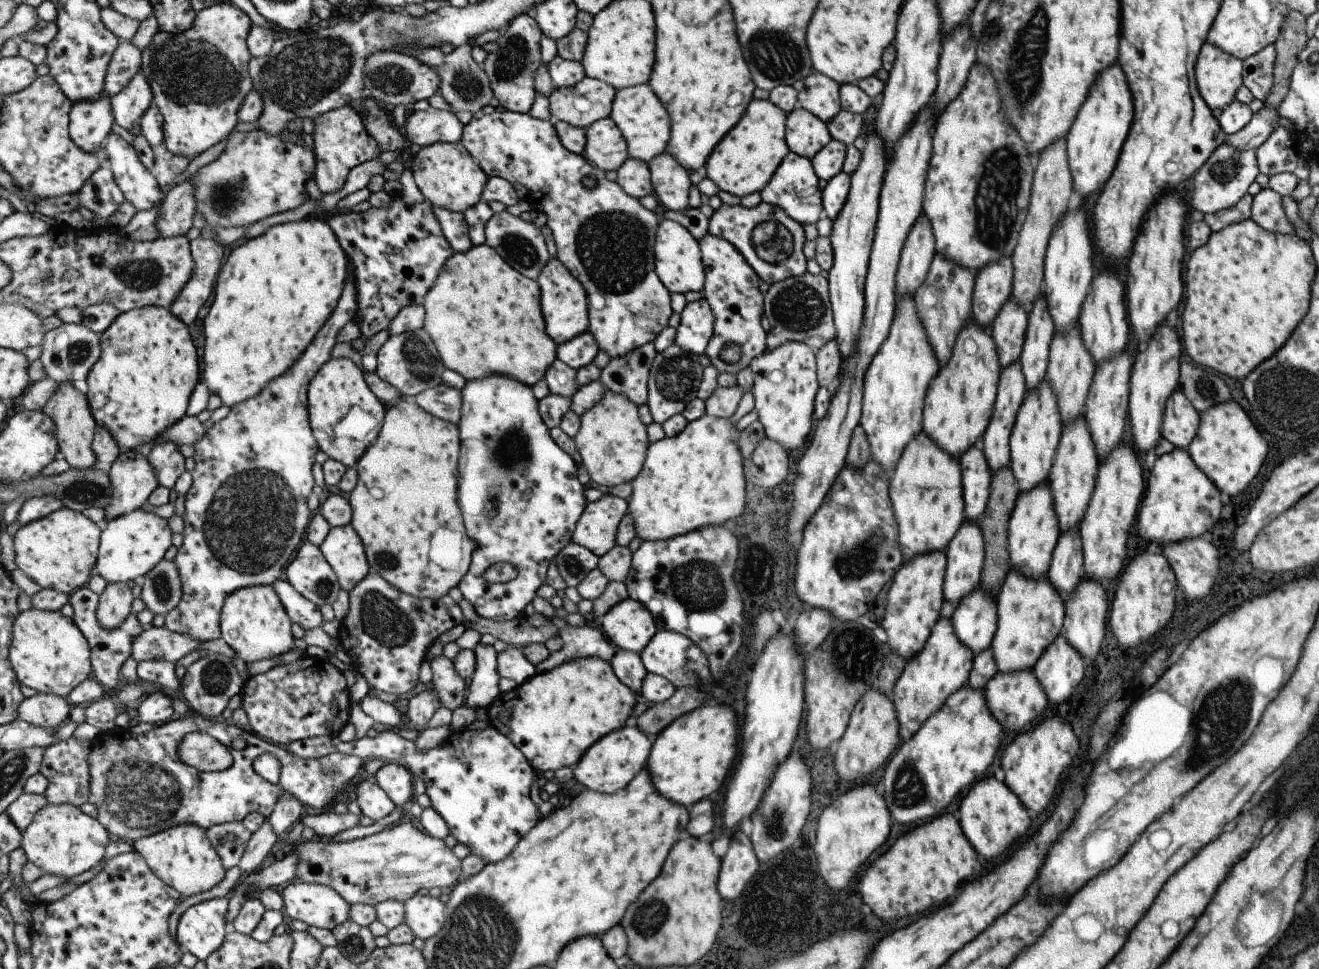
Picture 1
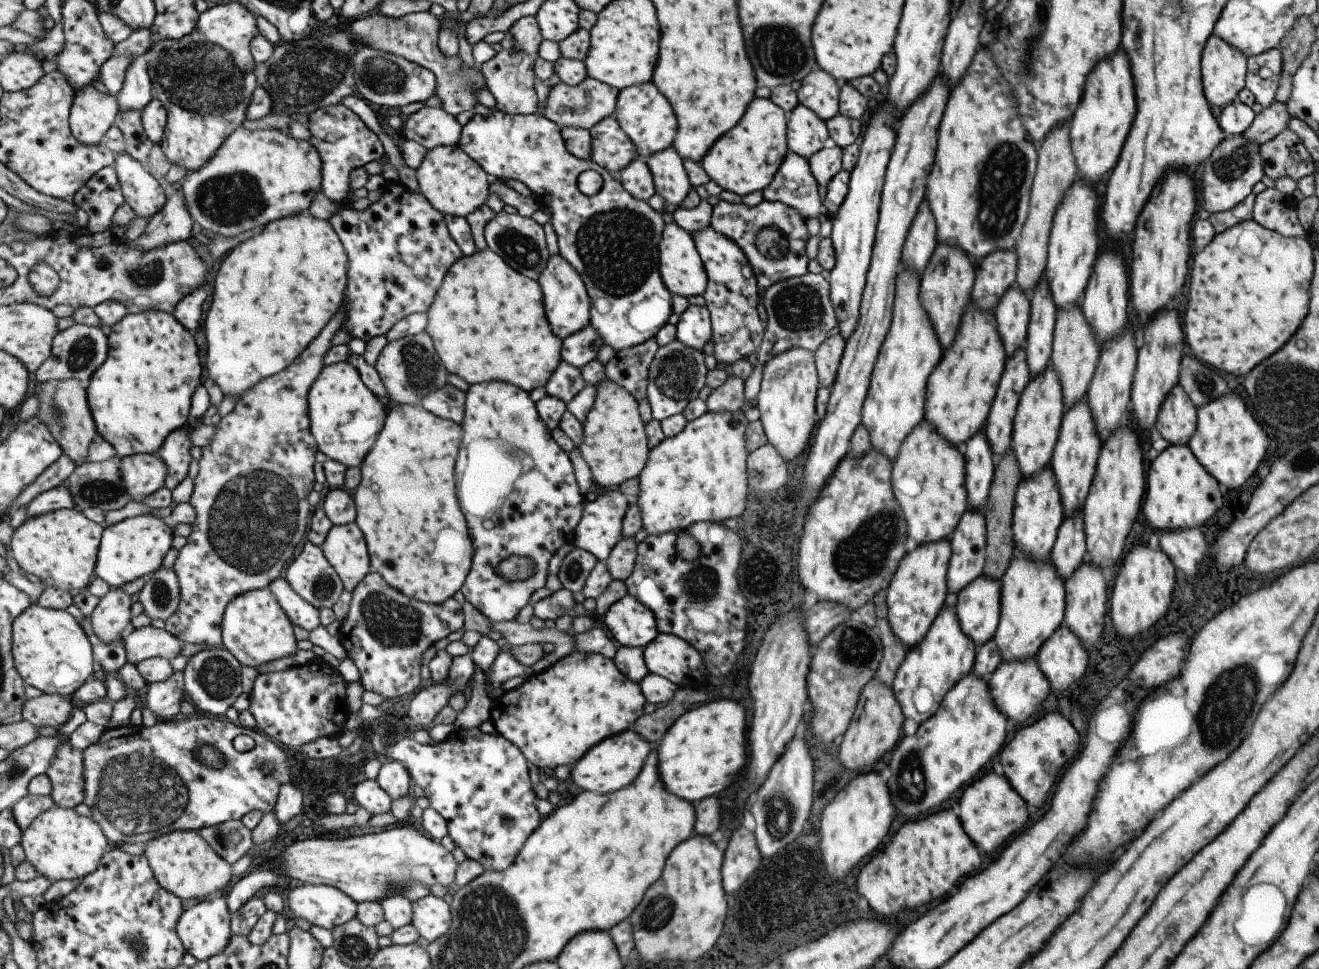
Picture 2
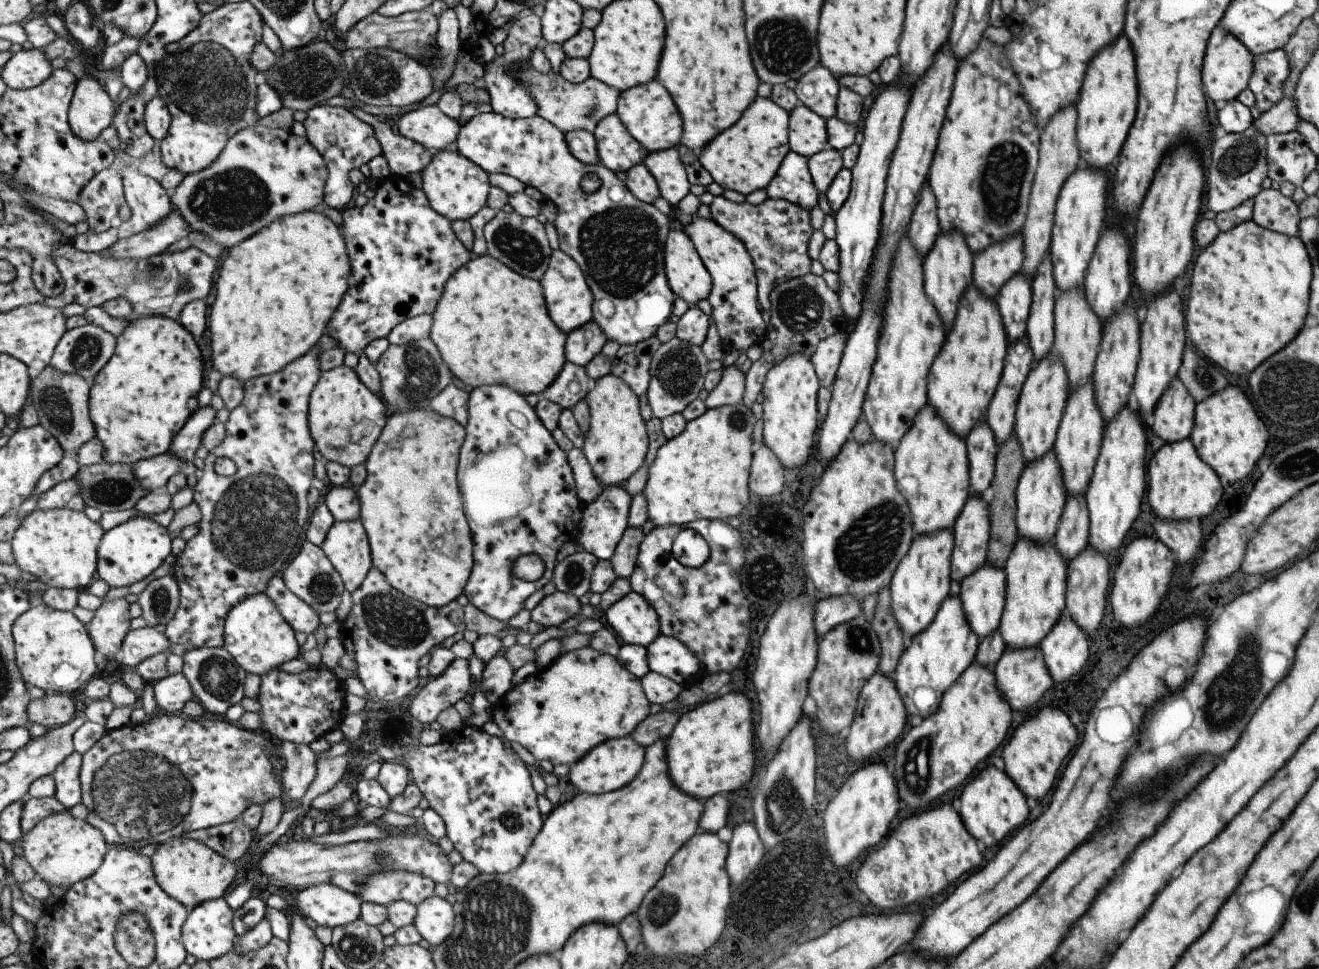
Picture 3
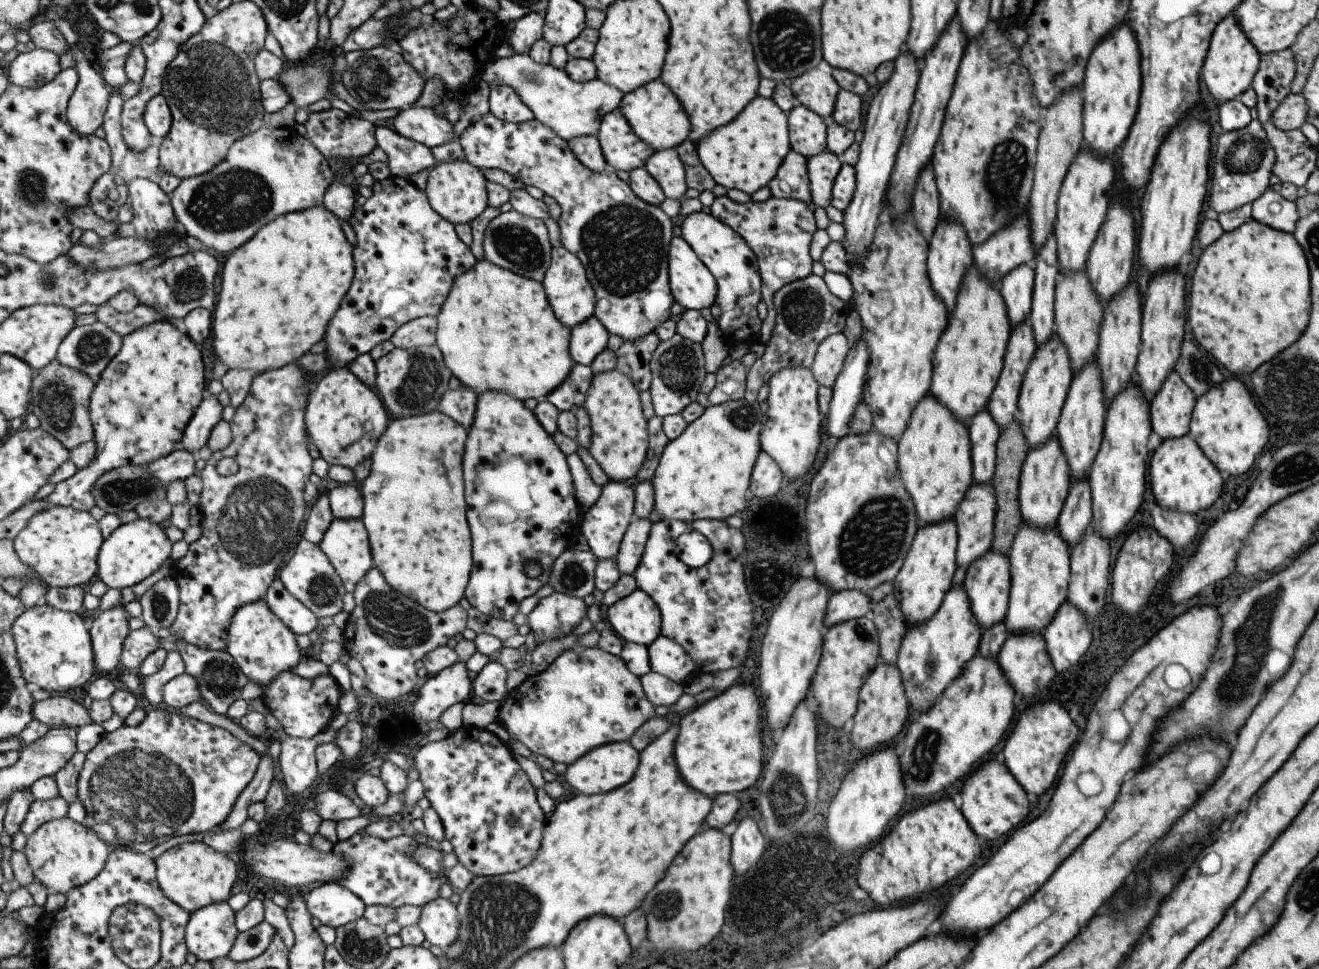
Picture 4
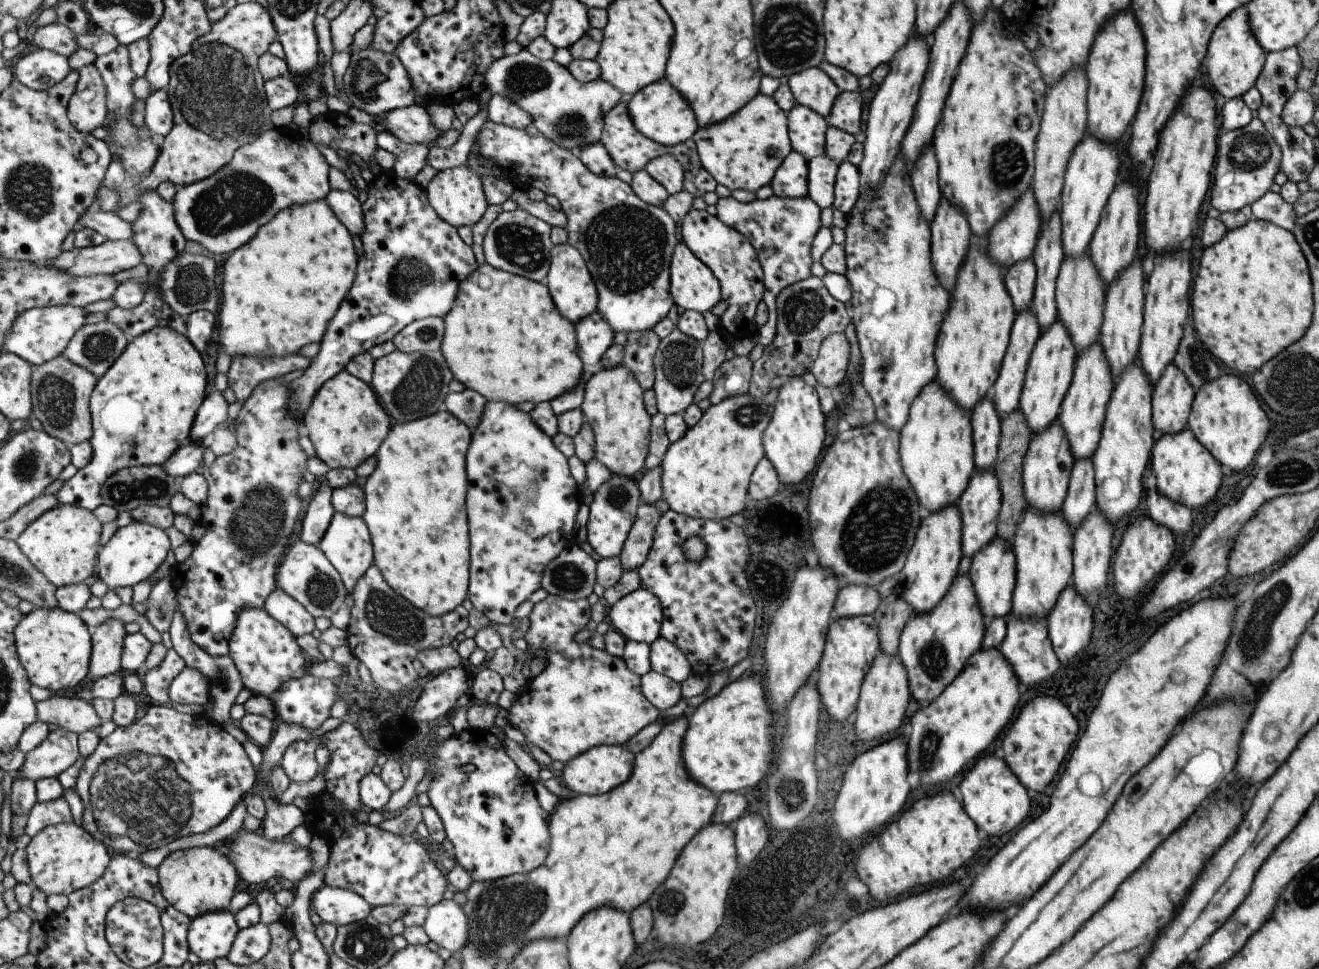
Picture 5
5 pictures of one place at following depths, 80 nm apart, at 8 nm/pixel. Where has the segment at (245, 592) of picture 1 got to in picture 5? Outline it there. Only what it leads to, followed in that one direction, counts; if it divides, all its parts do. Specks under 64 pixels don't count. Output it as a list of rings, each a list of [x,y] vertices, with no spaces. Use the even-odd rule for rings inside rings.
[[[265,608],[244,610],[230,640],[230,655],[240,670],[244,686],[255,695],[270,697],[286,683],[307,676],[310,661],[298,638]]]

